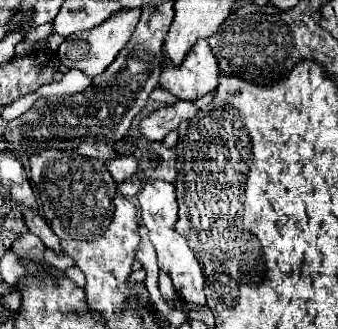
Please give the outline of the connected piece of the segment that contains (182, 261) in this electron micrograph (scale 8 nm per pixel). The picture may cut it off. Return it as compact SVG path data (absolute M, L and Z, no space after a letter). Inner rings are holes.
M146 182L142 192L138 194L138 202L140 202L140 210L142 210L142 222L144 226L150 230L150 242L154 244L156 252L158 252L158 266L160 270L168 272L172 282L174 282L174 290L178 292L180 298L188 300L198 305L206 304L206 296L204 294L204 274L202 268L194 256L194 252L190 250L190 246L186 244L186 238L180 236L176 232L176 220L178 220L178 204L176 204L176 194L174 194L174 186L170 182Z

